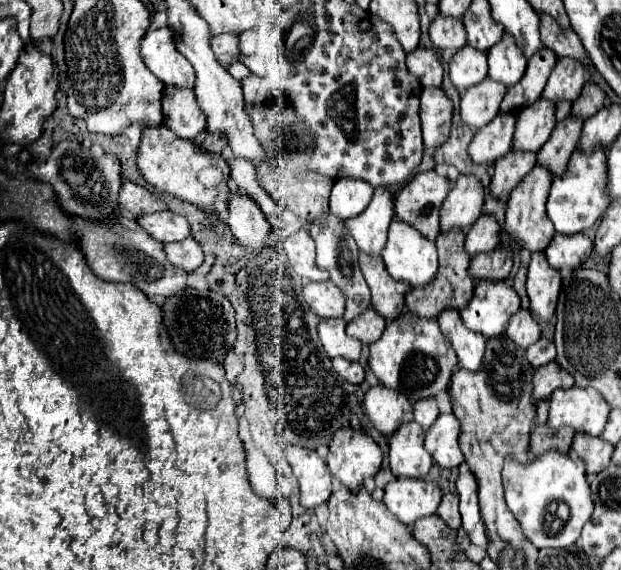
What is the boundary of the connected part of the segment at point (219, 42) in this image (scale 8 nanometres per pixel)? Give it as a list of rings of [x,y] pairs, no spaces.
[[[233,33],[215,35],[211,39],[211,49],[223,67],[231,67],[231,63],[239,59],[239,37]]]

